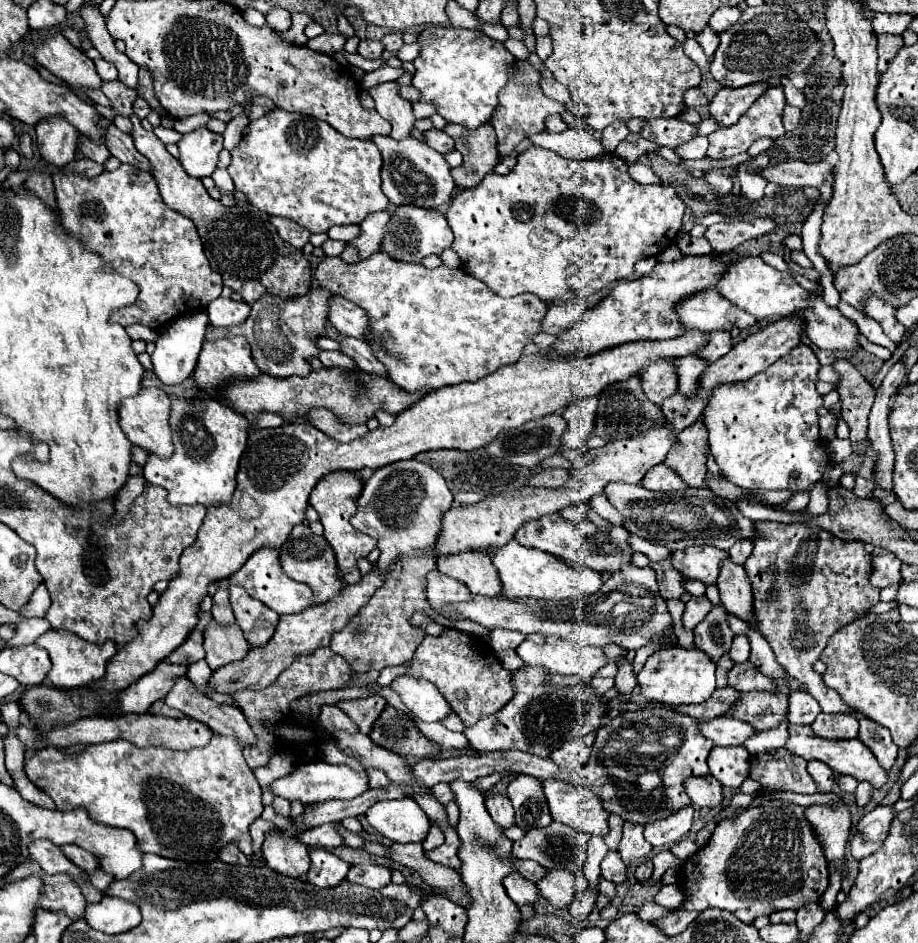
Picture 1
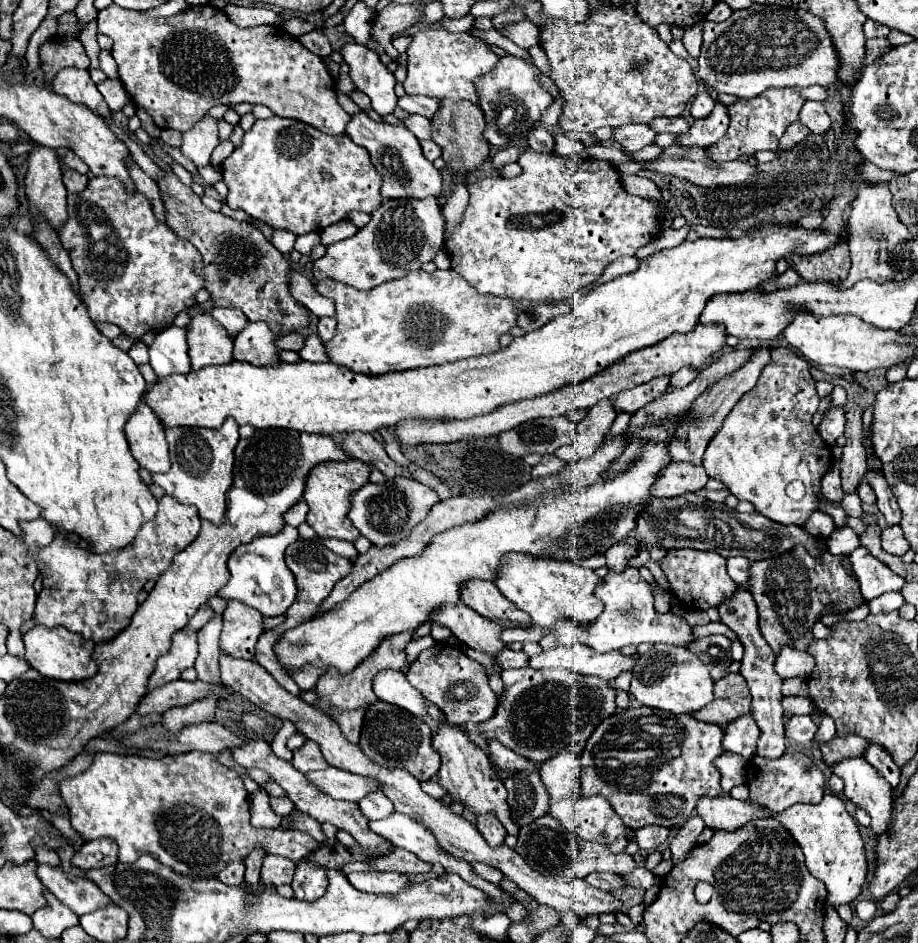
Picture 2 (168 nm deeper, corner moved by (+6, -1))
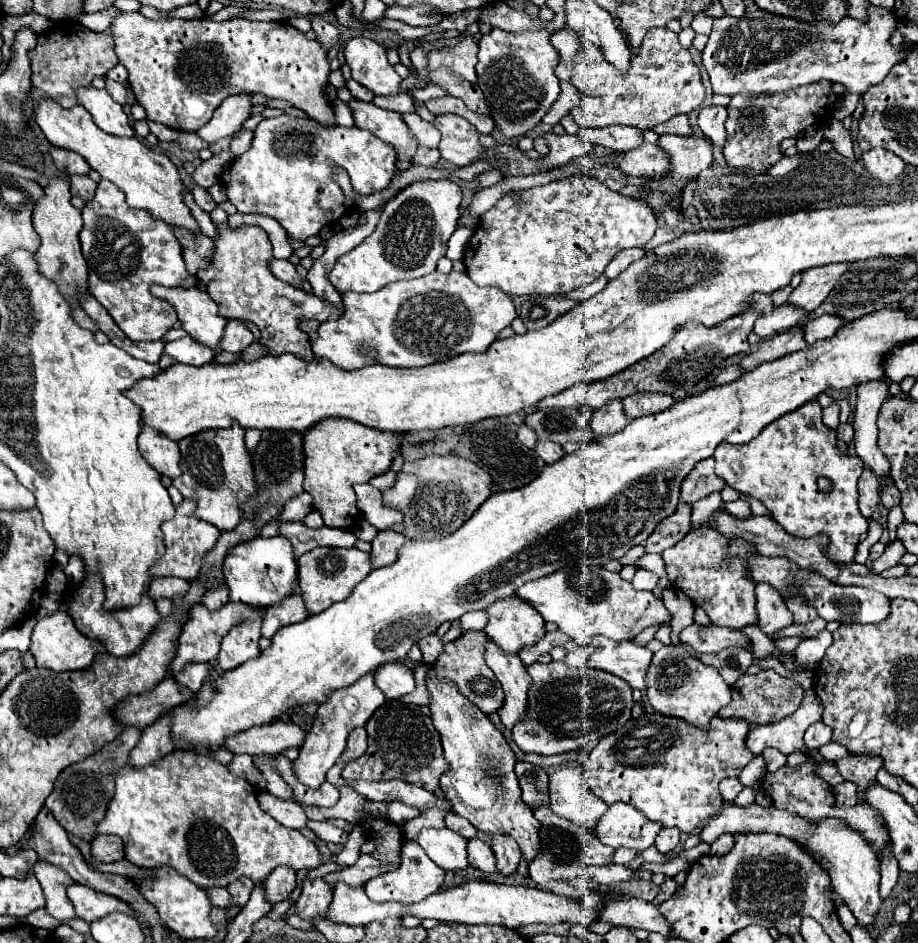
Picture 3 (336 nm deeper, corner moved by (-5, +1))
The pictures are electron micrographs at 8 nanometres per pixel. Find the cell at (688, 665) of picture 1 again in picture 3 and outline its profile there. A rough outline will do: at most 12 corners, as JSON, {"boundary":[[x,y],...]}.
{"boundary":[[682,643],[654,653],[654,711],[708,729],[730,703],[718,669]]}

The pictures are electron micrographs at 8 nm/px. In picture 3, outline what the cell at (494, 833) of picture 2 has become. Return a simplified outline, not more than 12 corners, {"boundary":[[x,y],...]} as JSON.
{"boundary":[[492,835],[492,851],[502,875],[516,871],[520,849],[512,837]]}

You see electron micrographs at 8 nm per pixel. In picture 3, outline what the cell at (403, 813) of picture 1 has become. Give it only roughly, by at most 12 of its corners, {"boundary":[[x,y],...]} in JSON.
{"boundary":[[450,829],[414,839],[444,871],[466,869],[468,841]]}

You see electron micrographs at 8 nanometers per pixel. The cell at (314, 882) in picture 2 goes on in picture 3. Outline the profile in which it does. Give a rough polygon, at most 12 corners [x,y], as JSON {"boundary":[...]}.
{"boundary":[[324,877],[304,879],[296,913],[314,921],[328,909],[332,887]]}

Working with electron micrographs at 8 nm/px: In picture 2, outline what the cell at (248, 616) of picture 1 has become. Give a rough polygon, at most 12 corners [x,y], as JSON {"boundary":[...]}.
{"boundary":[[227,601],[219,649],[253,659],[263,615]]}

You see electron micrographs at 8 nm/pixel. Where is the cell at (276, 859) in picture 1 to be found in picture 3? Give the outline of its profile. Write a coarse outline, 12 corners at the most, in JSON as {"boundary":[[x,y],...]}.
{"boundary":[[282,865],[266,877],[266,899],[284,901],[296,887],[296,871]]}

